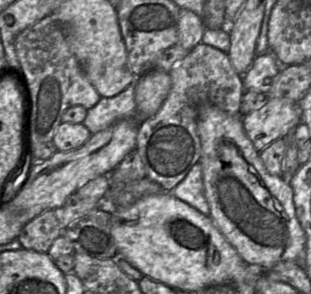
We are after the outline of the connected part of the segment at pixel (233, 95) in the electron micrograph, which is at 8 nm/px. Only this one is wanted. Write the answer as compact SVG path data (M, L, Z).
M203 43L191 49L168 73L171 77L170 92L154 116L139 122L135 150L144 163L146 177L171 191L201 157L197 132L201 105L211 104L229 115L239 115L245 89L243 75L234 70L228 54Z

